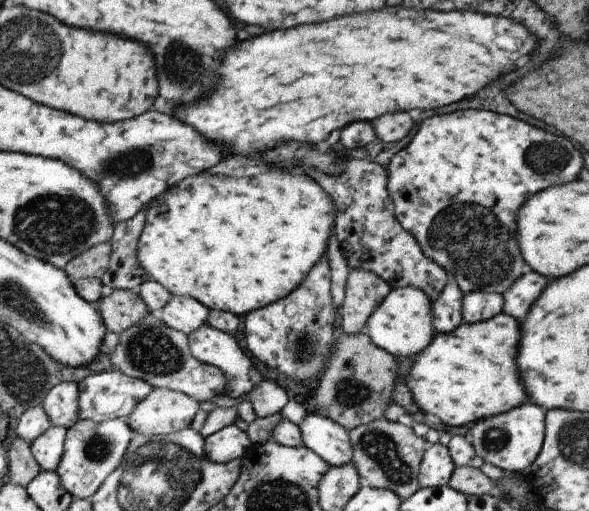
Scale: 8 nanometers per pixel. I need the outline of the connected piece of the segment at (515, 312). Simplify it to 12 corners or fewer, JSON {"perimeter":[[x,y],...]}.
{"perimeter":[[526,273],[508,285],[501,313],[524,319],[546,287],[546,277]]}

